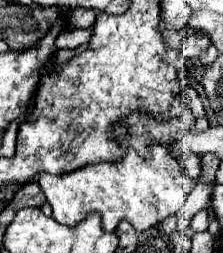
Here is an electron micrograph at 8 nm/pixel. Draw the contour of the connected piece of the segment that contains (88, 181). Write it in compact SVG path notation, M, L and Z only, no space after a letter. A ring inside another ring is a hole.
M112 131L110 139L126 151L122 159L84 165L64 175L38 175L38 185L52 205L52 217L62 225L76 225L88 211L98 211L102 215L104 231L114 231L122 219L128 219L138 231L144 231L172 213L180 215L180 207L194 183L180 175L180 167L176 167L176 159L170 151L164 145L150 145L150 157L140 157L134 147L128 145L128 133Z

